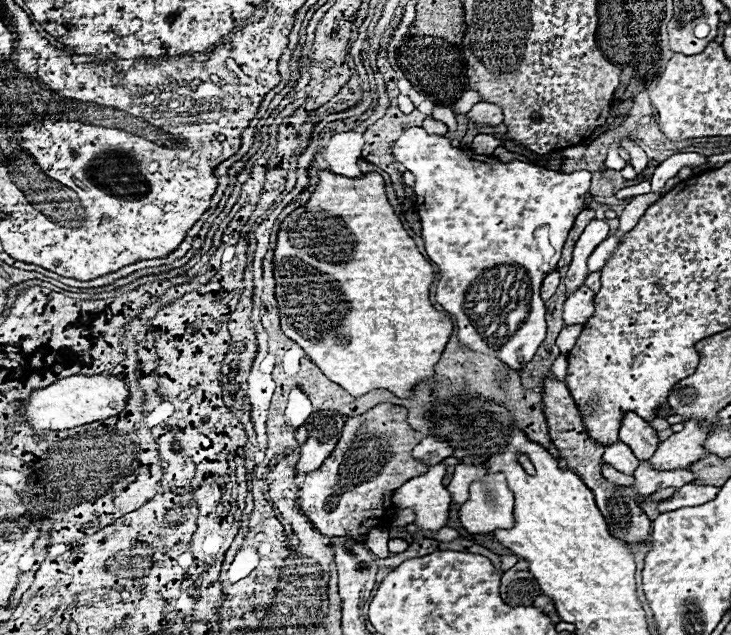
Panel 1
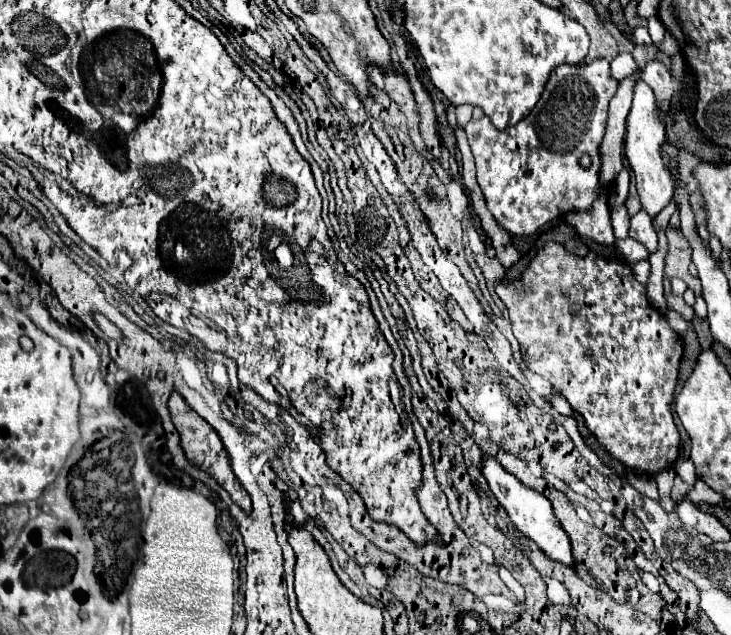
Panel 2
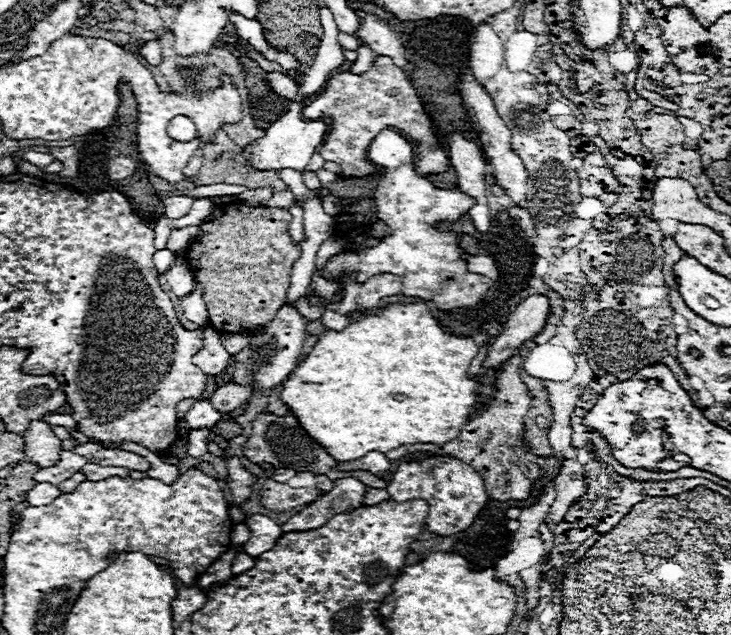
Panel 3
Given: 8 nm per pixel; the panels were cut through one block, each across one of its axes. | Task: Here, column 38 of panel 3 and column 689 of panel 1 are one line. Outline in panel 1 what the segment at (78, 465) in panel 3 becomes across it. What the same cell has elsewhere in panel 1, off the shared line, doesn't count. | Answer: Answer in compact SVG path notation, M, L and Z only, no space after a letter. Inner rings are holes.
M642 462L634 474L636 484L634 488L638 490L640 496L650 496L660 488L680 488L688 482L692 482L696 478L696 474L692 470L656 470L652 468L652 464Z

